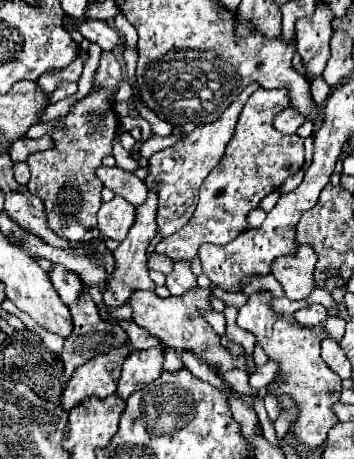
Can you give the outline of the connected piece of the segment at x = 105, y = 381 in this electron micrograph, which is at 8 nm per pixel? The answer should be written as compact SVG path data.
M122 346L78 366L62 390L60 402L64 410L72 410L72 406L80 406L80 402L84 402L84 398L90 396L96 398L110 396L116 390L120 378L120 366L128 354L130 348Z

